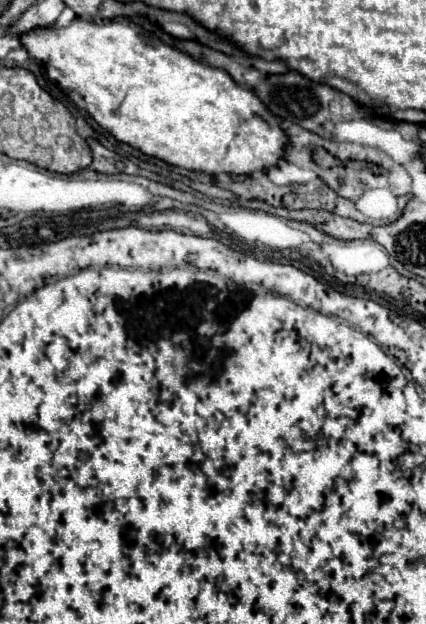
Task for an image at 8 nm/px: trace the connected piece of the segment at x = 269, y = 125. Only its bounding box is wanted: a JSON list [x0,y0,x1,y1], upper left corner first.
[22,18,286,176]

